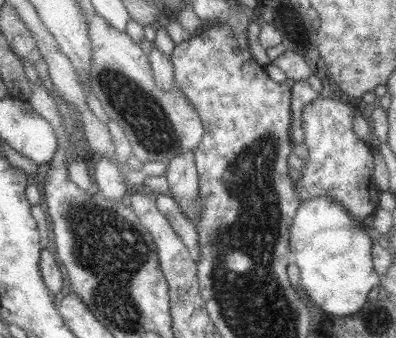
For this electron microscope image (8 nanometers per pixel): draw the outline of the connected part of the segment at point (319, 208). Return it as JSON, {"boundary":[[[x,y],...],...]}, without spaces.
{"boundary":[[[329,197],[300,202],[289,225],[289,250],[295,256],[291,261],[299,268],[300,286],[326,315],[350,316],[367,302],[370,290],[379,282],[371,264],[371,246],[358,221]]]}

